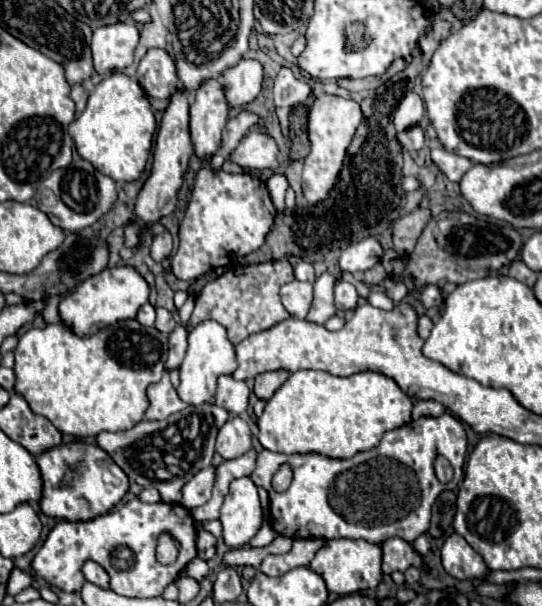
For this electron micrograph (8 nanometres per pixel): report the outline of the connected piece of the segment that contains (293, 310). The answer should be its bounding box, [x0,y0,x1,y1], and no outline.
[280,279,312,319]

